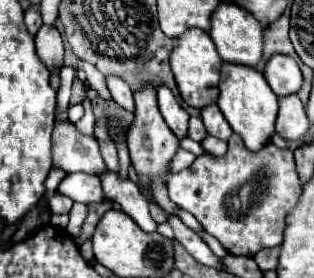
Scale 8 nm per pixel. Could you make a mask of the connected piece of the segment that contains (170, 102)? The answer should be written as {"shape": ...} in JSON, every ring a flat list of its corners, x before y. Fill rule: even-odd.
{"shape":[[159,85,159,87,157,87,157,99,159,99,161,115,163,115,163,119,167,121,169,129,177,135,177,139,187,137,189,113,177,103,177,99,173,97,173,93,171,93,165,85]]}

